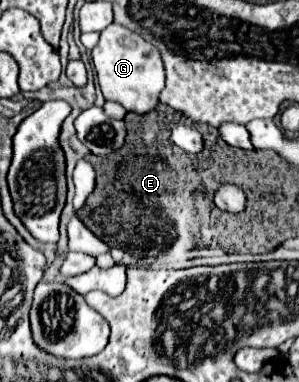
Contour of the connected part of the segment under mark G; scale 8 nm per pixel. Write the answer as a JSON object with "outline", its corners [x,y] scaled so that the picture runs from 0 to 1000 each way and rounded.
{"outline":[[[375,58],[334,84],[328,115],[308,126],[308,162],[328,194],[328,215],[355,262],[408,272],[428,293],[488,298],[528,272],[528,246],[548,230],[548,162],[508,115],[468,99],[468,89]]]}

